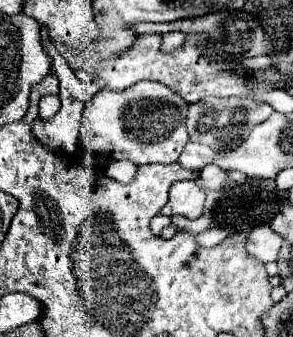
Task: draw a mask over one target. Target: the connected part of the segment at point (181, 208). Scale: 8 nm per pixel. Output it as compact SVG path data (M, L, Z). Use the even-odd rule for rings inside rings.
M178 181L170 187L164 215L182 215L186 219L198 219L204 211L206 193L196 181Z

